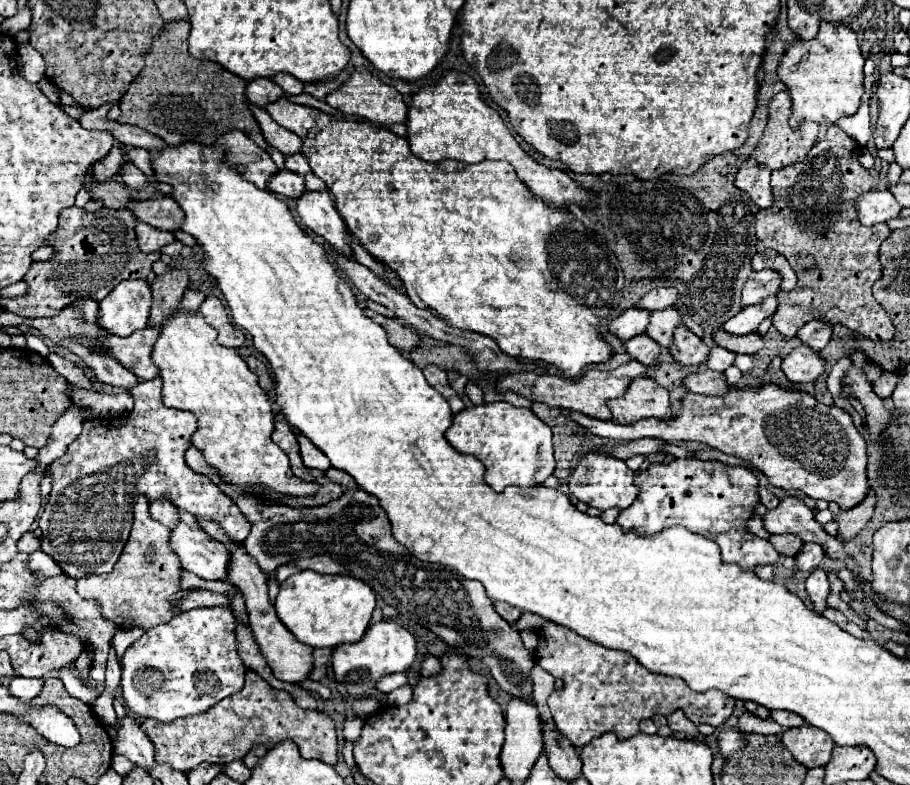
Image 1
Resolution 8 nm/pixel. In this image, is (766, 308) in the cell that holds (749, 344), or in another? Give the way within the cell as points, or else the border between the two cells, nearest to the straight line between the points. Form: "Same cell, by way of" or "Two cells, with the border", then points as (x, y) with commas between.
Two cells, with the border (720, 329), (724, 330), (724, 332), (727, 332), (728, 334), (735, 334), (740, 336), (745, 336), (746, 334), (756, 332)

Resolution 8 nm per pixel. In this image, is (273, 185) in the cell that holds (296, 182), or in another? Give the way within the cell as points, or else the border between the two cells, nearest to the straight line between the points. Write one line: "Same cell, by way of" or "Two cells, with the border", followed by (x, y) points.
Same cell, by way of (296, 180), (283, 178)

